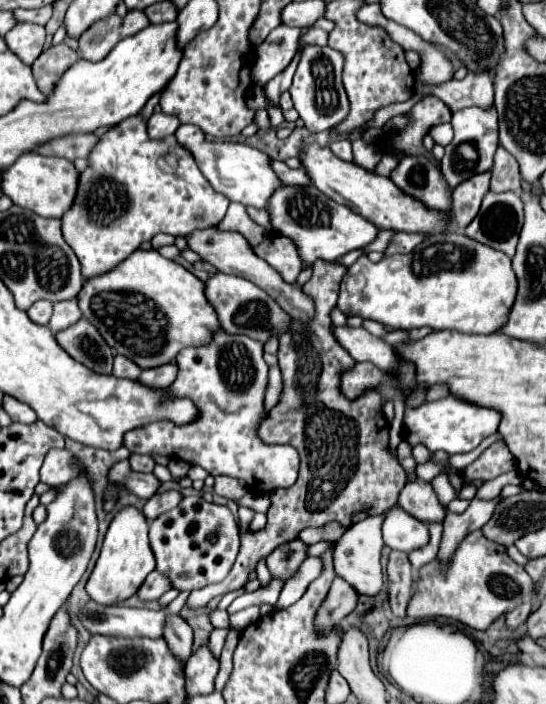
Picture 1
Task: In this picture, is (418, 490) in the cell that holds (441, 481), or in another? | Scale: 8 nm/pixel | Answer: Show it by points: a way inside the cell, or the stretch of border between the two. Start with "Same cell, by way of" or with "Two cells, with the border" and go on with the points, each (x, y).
Two cells, with the border (431, 482), (431, 485), (434, 491), (436, 492), (436, 495), (438, 496), (440, 503), (442, 503), (442, 505), (445, 505), (446, 507)

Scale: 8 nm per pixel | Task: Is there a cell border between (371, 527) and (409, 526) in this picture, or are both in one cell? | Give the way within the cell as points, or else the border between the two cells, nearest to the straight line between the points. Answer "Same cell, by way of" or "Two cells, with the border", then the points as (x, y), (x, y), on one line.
Two cells, with the border (385, 545), (385, 541), (383, 541), (382, 526), (384, 525), (385, 519), (387, 518), (386, 513)

